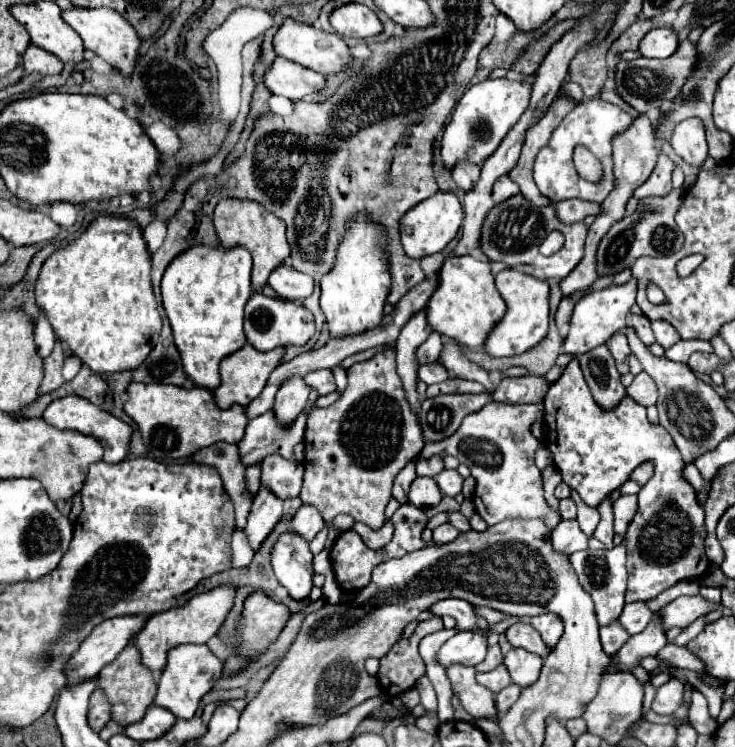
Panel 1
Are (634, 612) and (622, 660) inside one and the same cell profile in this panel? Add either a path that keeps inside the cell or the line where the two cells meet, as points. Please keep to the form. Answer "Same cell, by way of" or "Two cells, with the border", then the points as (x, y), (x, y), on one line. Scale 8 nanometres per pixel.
Two cells, with the border (630, 636), (642, 633), (649, 626), (650, 620), (653, 618), (654, 614)

